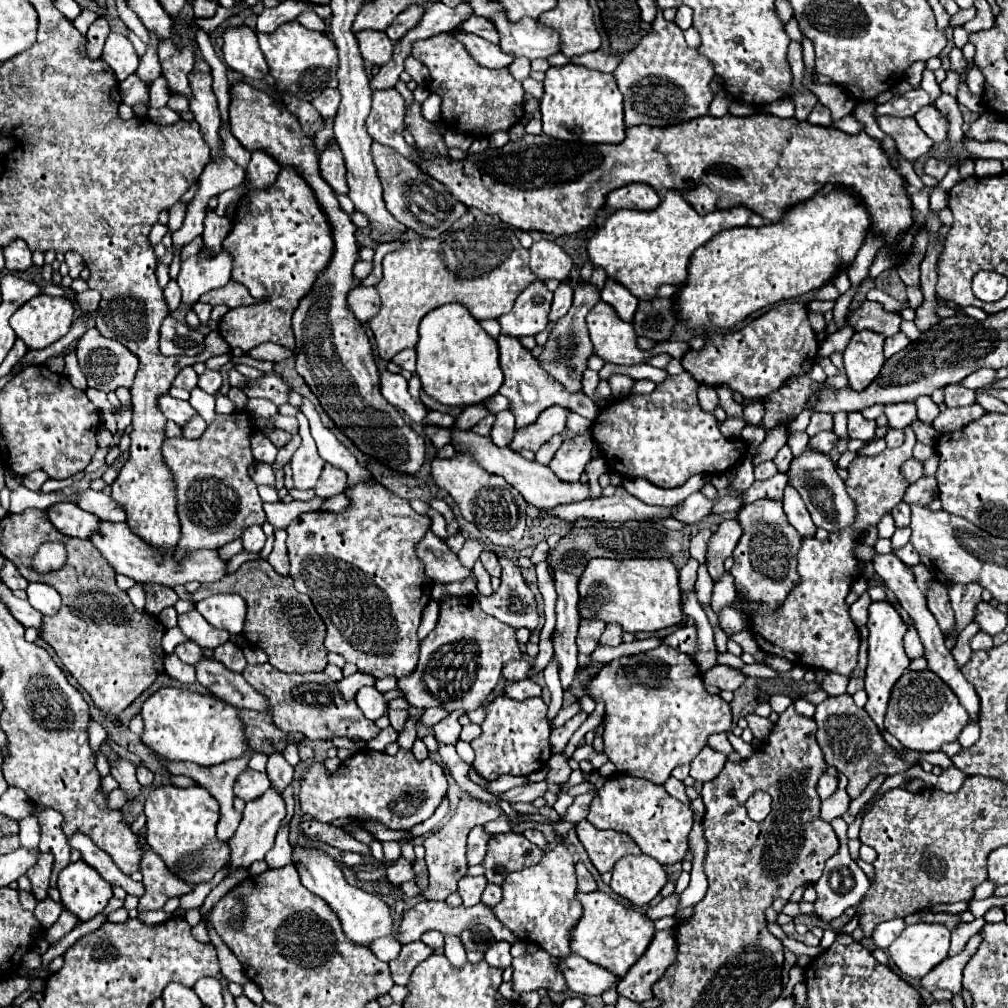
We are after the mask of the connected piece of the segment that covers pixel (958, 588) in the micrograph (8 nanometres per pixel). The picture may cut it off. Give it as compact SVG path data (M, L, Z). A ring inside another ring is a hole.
M951 584L949 586L949 600L953 606L953 612L957 614L957 628L959 634L975 614L975 604L981 600L983 588L979 584Z

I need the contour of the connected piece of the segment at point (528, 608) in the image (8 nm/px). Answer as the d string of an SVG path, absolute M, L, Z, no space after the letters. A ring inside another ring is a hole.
M499 558L499 564L503 568L501 572L501 586L491 596L479 596L481 608L495 616L497 620L513 626L513 628L529 628L533 630L533 614L537 614L535 596L525 584L519 566L509 558Z

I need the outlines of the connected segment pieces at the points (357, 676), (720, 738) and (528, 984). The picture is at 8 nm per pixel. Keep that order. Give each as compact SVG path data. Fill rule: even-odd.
M355 672L353 676L343 678L343 680L337 682L343 700L353 700L355 694L357 694L357 690L361 686L373 686L373 684L375 684L375 678L373 676L367 676L367 674L361 674L361 672Z
M711 734L711 736L709 736L709 740L707 740L707 744L709 744L715 752L723 752L725 756L727 756L727 754L731 754L731 752L735 752L735 750L733 750L733 746L731 746L731 742L727 740L727 736L725 736L725 734Z
M539 950L531 956L513 958L513 978L511 978L513 992L551 988L551 982L555 992L567 990L565 978L555 968L553 956L547 954L545 950Z

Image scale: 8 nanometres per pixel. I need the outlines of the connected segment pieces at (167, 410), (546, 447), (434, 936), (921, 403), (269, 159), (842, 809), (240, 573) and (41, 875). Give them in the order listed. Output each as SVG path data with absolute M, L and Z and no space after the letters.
M169 394L159 396L157 404L159 404L159 410L165 414L165 418L167 418L167 420L173 420L173 422L179 424L179 426L183 426L183 424L195 414L195 410L191 408L189 402L175 400L175 398L171 398Z
M559 434L553 436L551 440L547 440L547 442L539 448L539 452L537 452L537 462L539 462L539 464L549 464L551 458L553 458L553 454L559 450L561 442L563 442L563 438L561 438Z
M425 932L425 934L421 936L421 940L423 940L427 946L431 946L433 950L443 948L443 934L441 934L441 932Z
M921 396L919 400L915 400L915 406L917 406L919 420L927 422L927 424L931 424L931 420L935 420L935 416L941 412L931 396Z
M255 150L253 158L247 166L247 178L249 178L249 186L245 188L245 192L251 192L253 188L267 188L269 184L275 182L277 172L283 166L269 154L263 154L263 150Z
M837 788L831 798L821 802L821 812L819 814L825 822L831 822L831 820L835 820L835 818L839 818L847 812L849 802L851 802L851 798L847 796L847 792L843 788Z
M251 560L245 562L235 574L223 576L223 580L201 584L201 588L191 594L191 600L199 602L207 596L223 592L233 592L245 598L247 618L243 636L251 646L261 648L267 654L271 666L281 672L323 672L327 666L327 652L323 648L325 624L315 612L309 596L295 590L291 576L279 576L267 560Z
M41 854L39 860L37 860L37 864L27 870L27 878L31 880L33 896L37 900L45 900L47 898L51 874L53 874L53 862L55 862L53 854Z

